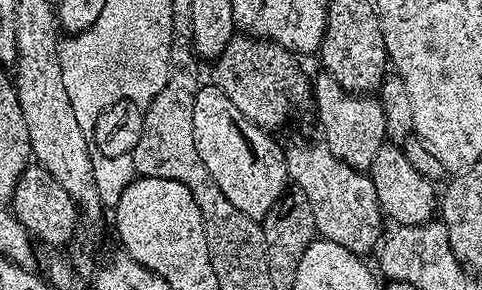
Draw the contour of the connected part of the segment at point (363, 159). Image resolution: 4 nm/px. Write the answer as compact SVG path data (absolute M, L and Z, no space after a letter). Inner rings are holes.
M320 73L313 79L313 107L319 110L319 123L323 126L324 135L322 138L325 140L327 148L333 153L333 157L345 161L345 165L356 167L358 171L370 172L373 159L377 157L379 150L385 146L387 139L385 113L383 112L383 104L379 102L378 98L371 95L354 95L353 92L346 91L341 85L337 85L337 81L331 75Z

